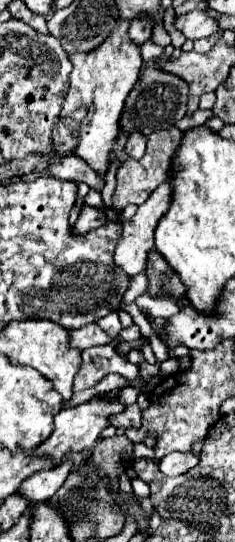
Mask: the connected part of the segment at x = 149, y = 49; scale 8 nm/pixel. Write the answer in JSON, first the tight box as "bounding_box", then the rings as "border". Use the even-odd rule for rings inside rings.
{"bounding_box":[141,39,164,62],"border":[[[151,39],[146,41],[141,47],[141,56],[144,62],[158,59],[164,53],[161,46],[156,45]]]}

